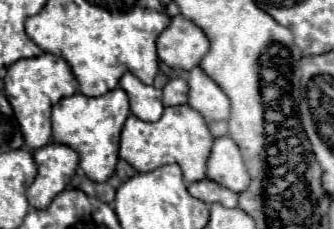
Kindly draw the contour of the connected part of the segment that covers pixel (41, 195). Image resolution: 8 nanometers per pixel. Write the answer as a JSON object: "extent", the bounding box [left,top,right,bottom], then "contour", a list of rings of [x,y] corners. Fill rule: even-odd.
{"extent":[28,143,78,209],"contour":[[[48,143],[34,151],[38,175],[28,187],[28,203],[34,209],[48,207],[52,199],[66,189],[78,169],[78,153],[60,143]]]}

